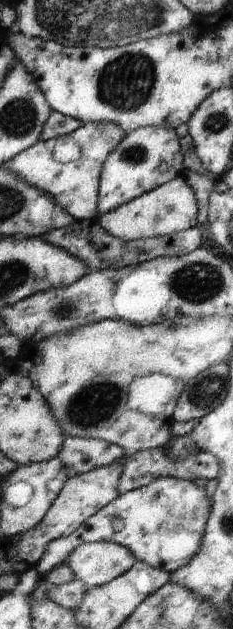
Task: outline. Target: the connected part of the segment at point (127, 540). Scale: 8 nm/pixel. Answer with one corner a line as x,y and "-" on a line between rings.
158,478
144,487
118,496
112,503
90,516
72,535
48,543
44,555
34,569
44,576
59,564
64,564
76,547
85,543
117,543
150,567
172,573
184,567
200,551
206,522
211,510
211,498
205,489
192,480

